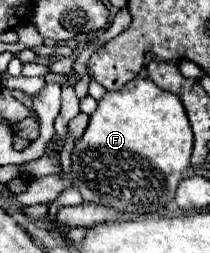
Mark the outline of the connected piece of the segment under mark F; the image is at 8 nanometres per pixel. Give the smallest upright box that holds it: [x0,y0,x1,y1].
[16,78,192,216]

